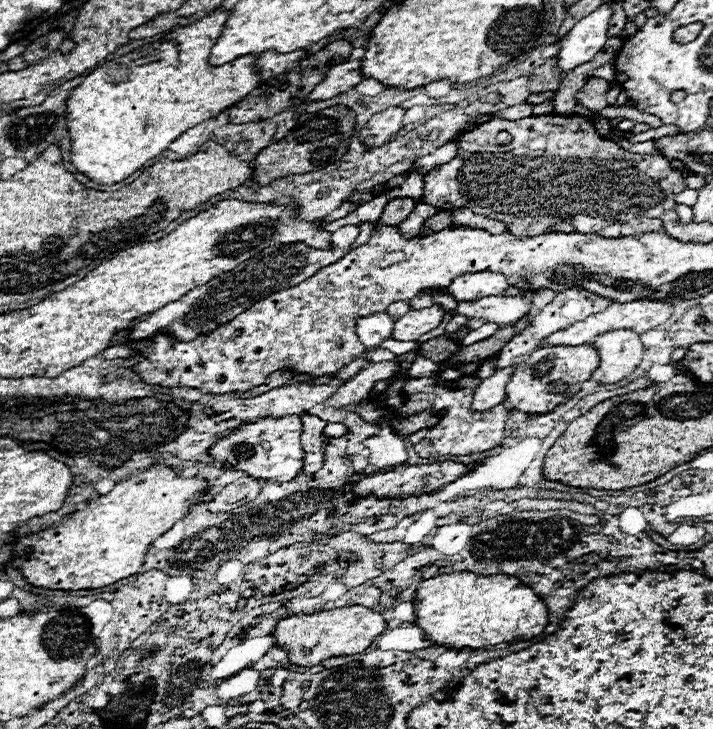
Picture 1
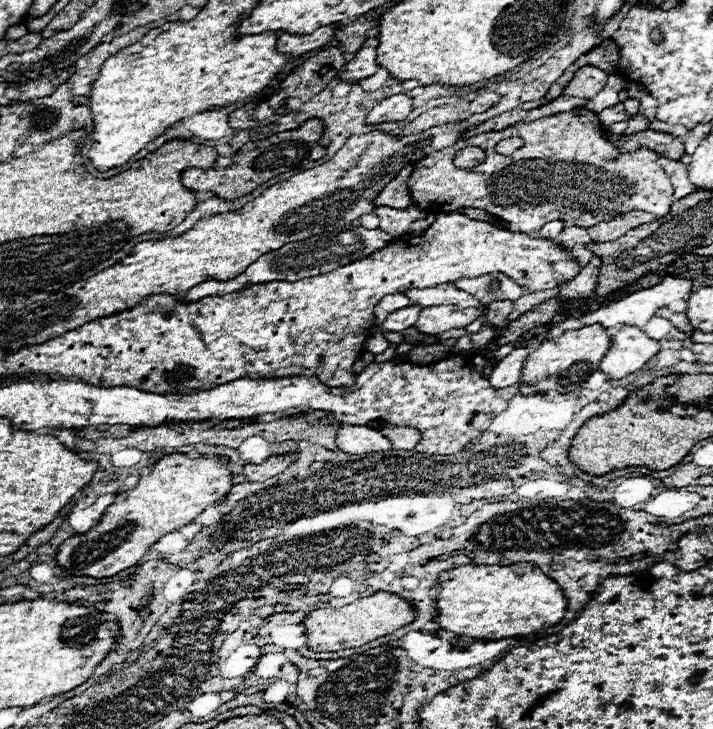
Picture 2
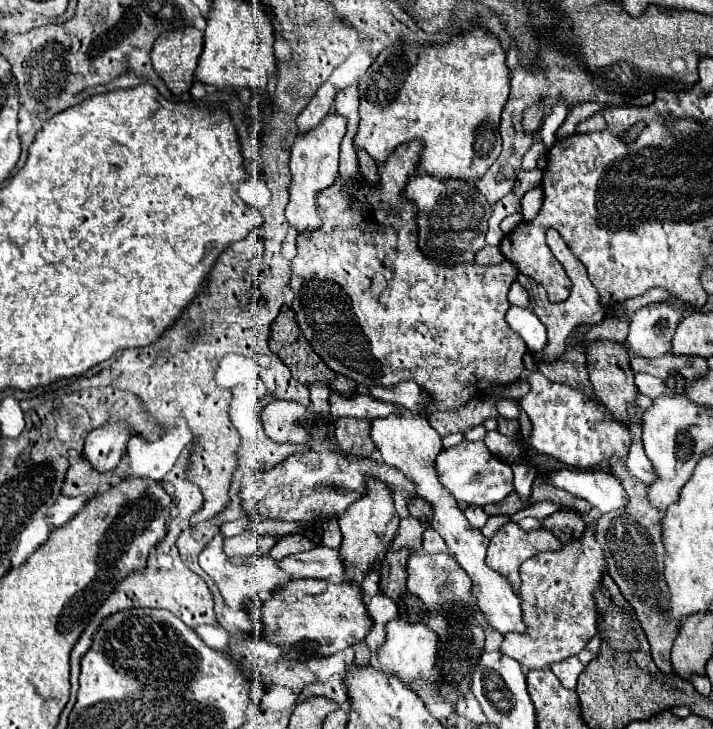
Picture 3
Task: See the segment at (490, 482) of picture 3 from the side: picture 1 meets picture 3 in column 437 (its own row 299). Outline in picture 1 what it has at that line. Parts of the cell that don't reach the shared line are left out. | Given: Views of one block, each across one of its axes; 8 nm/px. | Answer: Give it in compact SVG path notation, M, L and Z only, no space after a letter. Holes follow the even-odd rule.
M476 272L452 280L448 292L452 292L456 300L474 300L480 296L500 296L508 286L508 278L500 272Z

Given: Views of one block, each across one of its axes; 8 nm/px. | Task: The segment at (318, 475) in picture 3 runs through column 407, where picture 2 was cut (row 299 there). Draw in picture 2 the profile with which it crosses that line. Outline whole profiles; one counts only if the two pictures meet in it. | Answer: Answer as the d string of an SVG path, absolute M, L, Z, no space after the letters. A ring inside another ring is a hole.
M494 272L478 278L460 278L454 282L456 288L468 292L470 296L476 296L476 300L482 300L482 304L490 304L496 300L518 300L524 296L524 290L508 276Z

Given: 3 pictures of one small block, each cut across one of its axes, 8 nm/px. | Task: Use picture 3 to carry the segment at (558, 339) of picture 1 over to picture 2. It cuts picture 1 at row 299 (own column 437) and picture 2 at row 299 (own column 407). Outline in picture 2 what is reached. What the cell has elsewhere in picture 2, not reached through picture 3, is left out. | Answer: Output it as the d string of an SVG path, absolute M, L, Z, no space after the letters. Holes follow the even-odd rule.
M664 276L658 284L650 286L650 288L642 288L642 290L634 290L630 292L628 296L608 304L608 306L602 306L590 314L584 314L580 316L578 320L566 320L562 324L562 330L574 330L574 328L582 328L582 326L588 326L588 324L596 324L600 322L604 328L612 328L616 324L628 324L628 326L638 326L642 328L658 308L662 306L670 306L674 300L684 300L688 298L688 292L692 290L692 282L690 280L684 280L684 278L676 278L676 276Z

